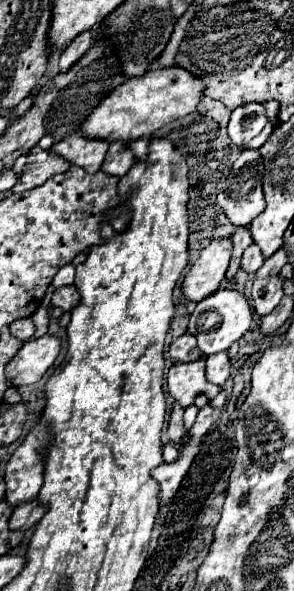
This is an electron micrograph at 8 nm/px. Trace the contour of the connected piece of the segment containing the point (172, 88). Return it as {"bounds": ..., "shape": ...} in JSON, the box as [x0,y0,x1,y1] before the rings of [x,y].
{"bounds":[82,67,204,141],"shape":[[[162,67],[146,71],[142,77],[132,77],[116,87],[84,121],[82,131],[86,137],[100,137],[108,141],[128,141],[138,137],[150,137],[160,127],[194,113],[204,97],[204,81],[188,73],[186,69]]]}

